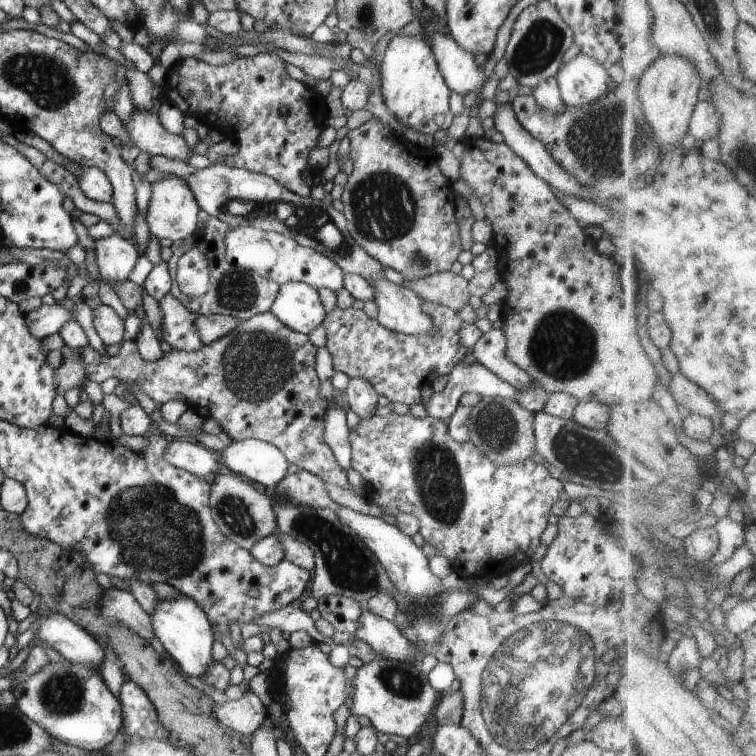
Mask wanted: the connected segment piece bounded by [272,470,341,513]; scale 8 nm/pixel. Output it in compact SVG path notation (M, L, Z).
M308 471L287 473L272 491L276 498L282 497L287 503L302 503L314 508L330 509L335 513L341 507L329 497L326 483L321 477Z

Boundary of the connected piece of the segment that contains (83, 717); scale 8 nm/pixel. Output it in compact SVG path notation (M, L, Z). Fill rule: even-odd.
M61 658L58 662L45 664L38 672L18 683L12 690L14 704L24 716L39 724L49 735L73 747L94 753L104 749L123 727L123 712L119 698L106 686L96 667L84 663L73 663Z

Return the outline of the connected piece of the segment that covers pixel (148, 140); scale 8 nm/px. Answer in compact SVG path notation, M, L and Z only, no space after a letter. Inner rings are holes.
M156 102L154 111L134 111L124 125L132 144L149 155L160 155L173 161L186 161L193 155L192 147L182 137L167 131L158 116L160 102Z

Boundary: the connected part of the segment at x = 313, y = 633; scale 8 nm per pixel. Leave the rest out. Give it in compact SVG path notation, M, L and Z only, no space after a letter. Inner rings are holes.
M298 599L288 604L288 606L279 608L273 613L261 616L255 621L256 624L268 626L271 629L278 629L282 632L296 632L304 630L314 643L330 643L332 640L324 637L314 625L315 621L309 613L302 608L302 602Z

